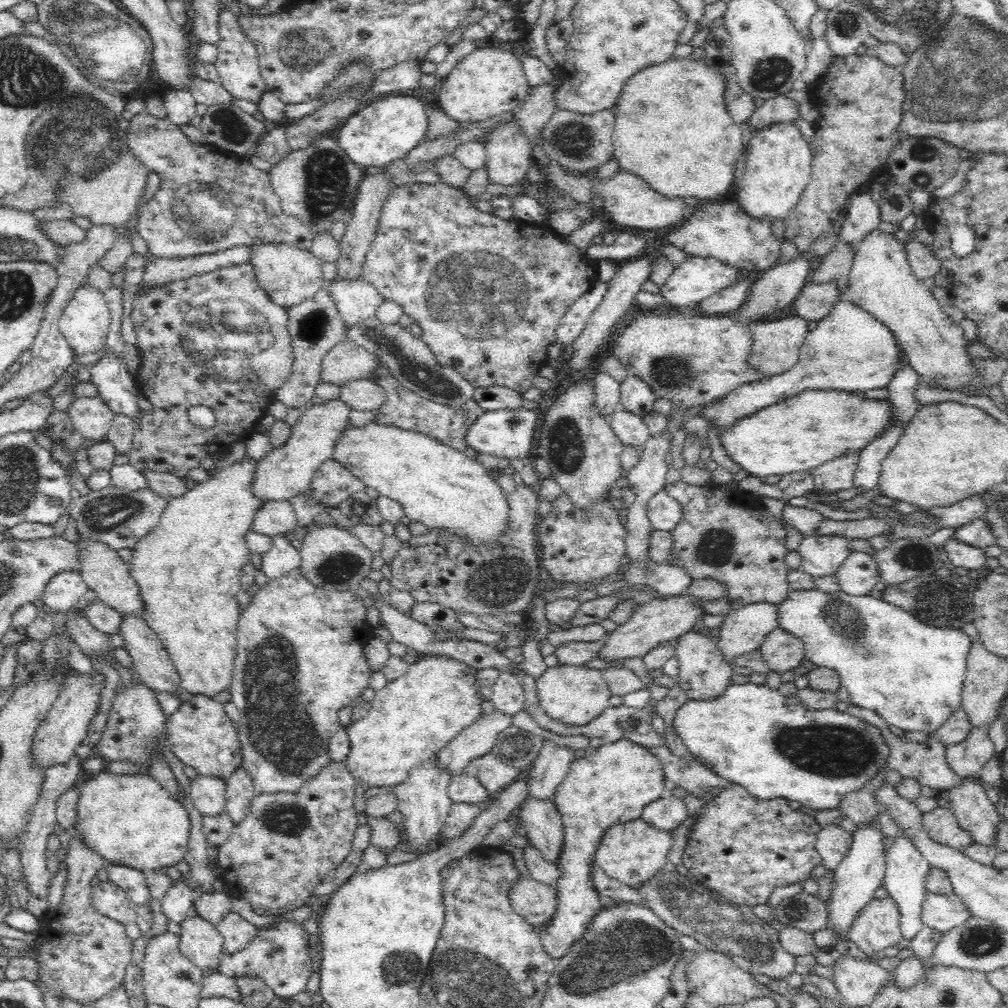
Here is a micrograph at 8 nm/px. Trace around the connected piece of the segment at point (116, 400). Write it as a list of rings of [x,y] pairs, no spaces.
[[[109,348],[107,354],[90,364],[90,367],[89,382],[96,385],[98,399],[106,403],[115,416],[142,416],[143,411],[138,407],[138,396],[141,393],[136,377],[130,376],[125,361],[114,350]]]

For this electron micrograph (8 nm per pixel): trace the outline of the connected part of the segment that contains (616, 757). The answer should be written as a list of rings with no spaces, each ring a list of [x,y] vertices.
[[[621,738],[584,752],[572,761],[568,774],[553,796],[564,827],[564,846],[560,854],[559,882],[556,884],[557,914],[537,931],[544,950],[554,960],[564,956],[580,940],[592,918],[604,908],[592,879],[592,863],[604,831],[613,824],[641,818],[647,804],[664,796],[664,765],[648,747]]]

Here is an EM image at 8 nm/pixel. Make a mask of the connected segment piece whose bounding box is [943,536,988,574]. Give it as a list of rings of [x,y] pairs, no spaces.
[[[952,536],[944,544],[949,561],[954,566],[963,566],[975,574],[988,571],[986,566],[987,556],[984,549],[971,544],[966,544]]]

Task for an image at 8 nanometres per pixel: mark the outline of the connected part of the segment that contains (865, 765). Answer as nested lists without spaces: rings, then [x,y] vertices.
[[[754,683],[734,684],[726,686],[726,692],[718,698],[710,698],[710,700],[689,700],[686,701],[676,712],[674,722],[674,729],[678,733],[678,737],[684,741],[684,745],[688,750],[694,754],[695,758],[700,763],[710,768],[713,773],[716,773],[720,778],[727,778],[730,782],[744,786],[748,789],[750,794],[759,799],[790,799],[800,802],[800,804],[817,810],[832,810],[832,808],[839,808],[842,798],[848,792],[860,790],[864,788],[866,782],[870,782],[884,768],[887,766],[888,758],[890,758],[890,747],[882,737],[882,731],[876,726],[872,726],[868,722],[862,720],[860,717],[852,716],[847,712],[840,712],[834,708],[825,708],[824,710],[812,710],[806,708],[797,695],[784,696],[779,689],[772,689],[767,685],[758,685]]]

